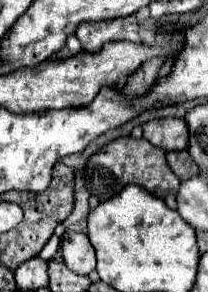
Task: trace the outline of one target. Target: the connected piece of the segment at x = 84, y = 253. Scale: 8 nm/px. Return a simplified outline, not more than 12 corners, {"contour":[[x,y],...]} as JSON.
{"contour":[[67,231],[63,263],[77,275],[95,269],[95,251],[85,233]]}

